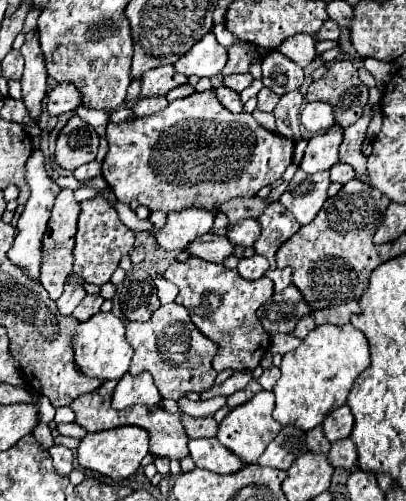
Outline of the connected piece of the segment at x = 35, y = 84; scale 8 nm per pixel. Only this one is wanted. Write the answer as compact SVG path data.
M32 29L26 33L26 41L22 45L22 55L24 55L24 75L20 79L22 83L22 99L34 119L42 113L42 99L46 95L46 61L40 51L38 43L38 31Z

